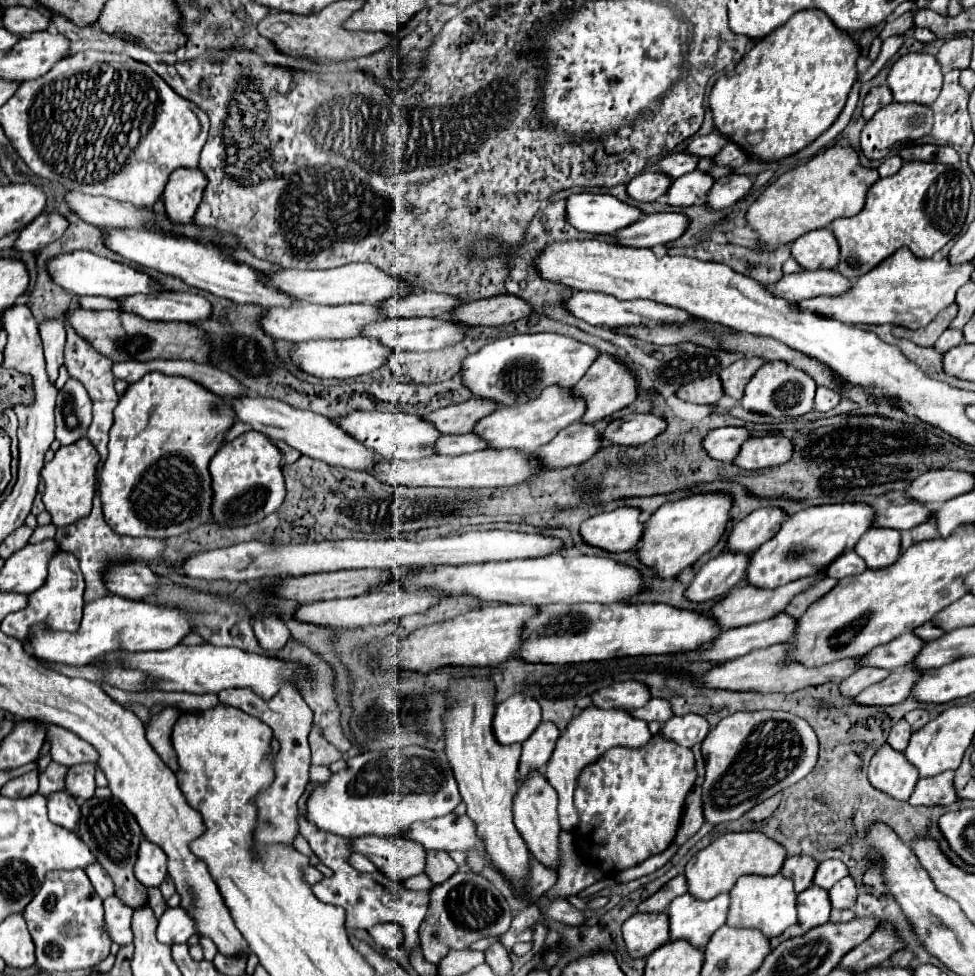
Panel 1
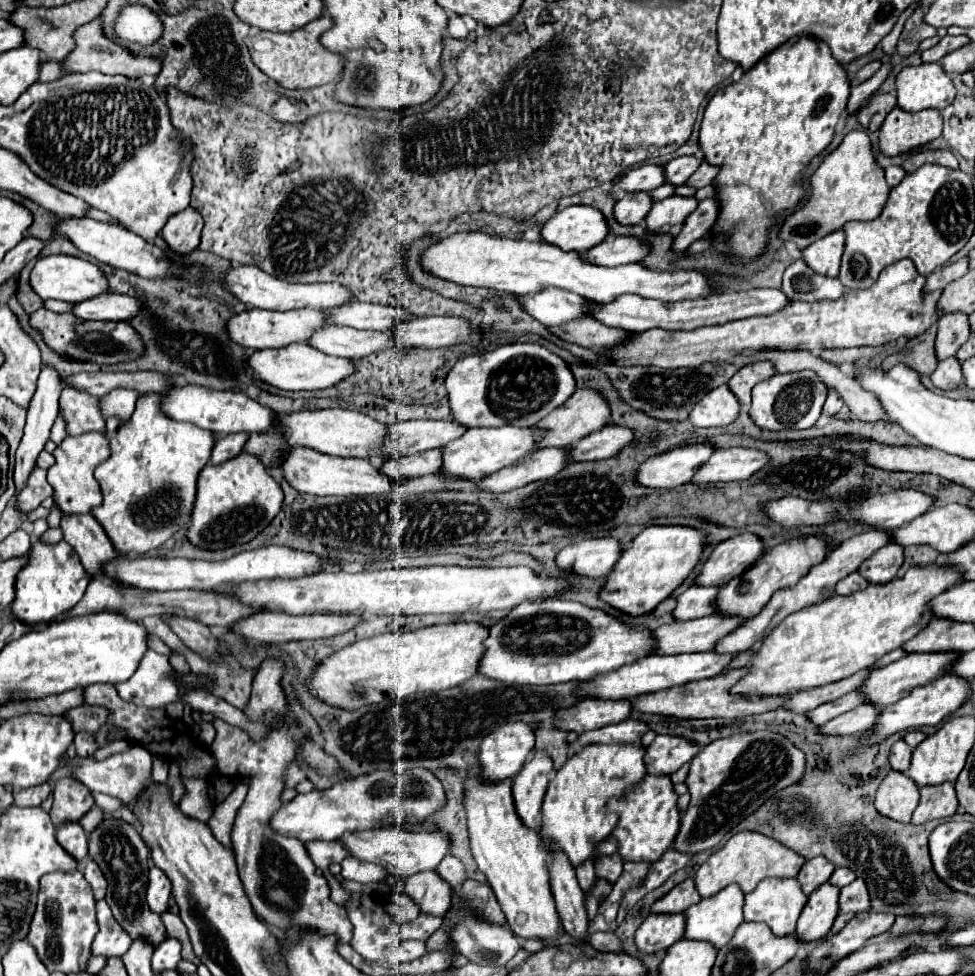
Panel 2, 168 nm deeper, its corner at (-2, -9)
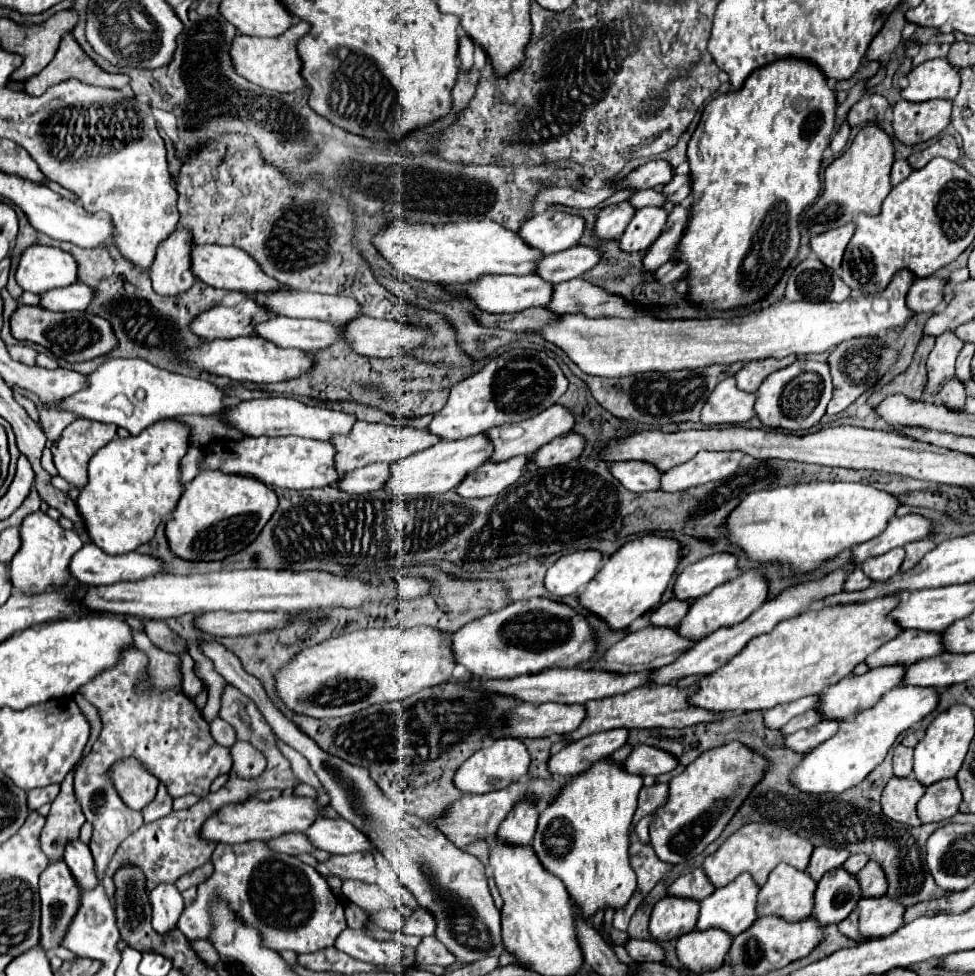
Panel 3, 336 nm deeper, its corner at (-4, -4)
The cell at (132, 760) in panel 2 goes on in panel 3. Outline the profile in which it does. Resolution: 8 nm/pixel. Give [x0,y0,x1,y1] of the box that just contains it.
[112,759,160,811]

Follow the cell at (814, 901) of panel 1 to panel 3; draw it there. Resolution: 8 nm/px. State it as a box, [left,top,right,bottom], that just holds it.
[812,867,864,927]

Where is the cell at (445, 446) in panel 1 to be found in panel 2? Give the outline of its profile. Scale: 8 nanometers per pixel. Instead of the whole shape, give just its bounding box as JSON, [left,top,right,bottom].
[380,448,440,480]

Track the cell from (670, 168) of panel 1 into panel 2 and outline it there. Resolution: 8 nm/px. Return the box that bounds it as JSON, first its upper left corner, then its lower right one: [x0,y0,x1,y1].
[612,164,668,196]

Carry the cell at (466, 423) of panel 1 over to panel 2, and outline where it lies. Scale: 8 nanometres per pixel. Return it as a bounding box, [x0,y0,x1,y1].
[386,420,466,458]

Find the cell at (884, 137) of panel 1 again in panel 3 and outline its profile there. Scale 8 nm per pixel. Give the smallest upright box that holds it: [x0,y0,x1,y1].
[894,99,952,145]

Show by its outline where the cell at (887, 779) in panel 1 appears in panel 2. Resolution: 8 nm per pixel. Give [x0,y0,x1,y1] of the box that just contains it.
[874,770,920,822]

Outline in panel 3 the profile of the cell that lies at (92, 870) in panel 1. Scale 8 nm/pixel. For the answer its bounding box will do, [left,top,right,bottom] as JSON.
[74,645,232,879]

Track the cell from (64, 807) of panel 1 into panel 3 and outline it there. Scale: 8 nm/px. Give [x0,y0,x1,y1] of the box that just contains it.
[64,839,98,893]

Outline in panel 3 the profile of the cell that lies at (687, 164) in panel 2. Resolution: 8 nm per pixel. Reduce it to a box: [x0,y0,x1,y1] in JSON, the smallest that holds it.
[616,161,672,191]

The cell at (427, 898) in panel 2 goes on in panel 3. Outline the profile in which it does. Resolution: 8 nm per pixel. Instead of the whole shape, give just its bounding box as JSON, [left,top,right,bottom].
[402,907,434,937]

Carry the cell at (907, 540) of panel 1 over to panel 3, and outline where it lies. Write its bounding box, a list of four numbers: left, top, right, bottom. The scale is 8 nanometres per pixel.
[902,539,936,571]

